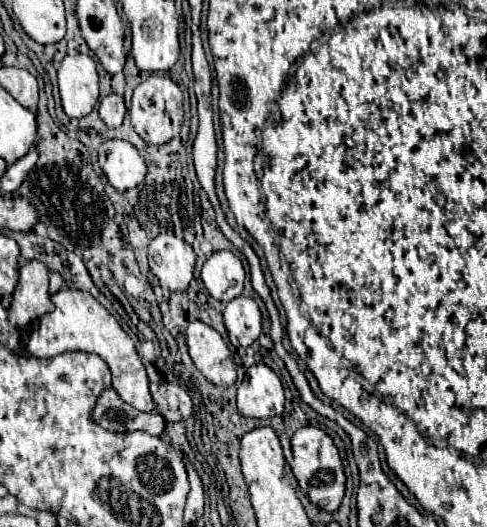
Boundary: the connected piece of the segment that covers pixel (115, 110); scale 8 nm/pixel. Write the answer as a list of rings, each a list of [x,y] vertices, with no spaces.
[[[110,93],[108,97],[102,99],[100,103],[100,117],[108,127],[120,127],[122,119],[126,115],[126,105],[124,105],[124,97]]]

